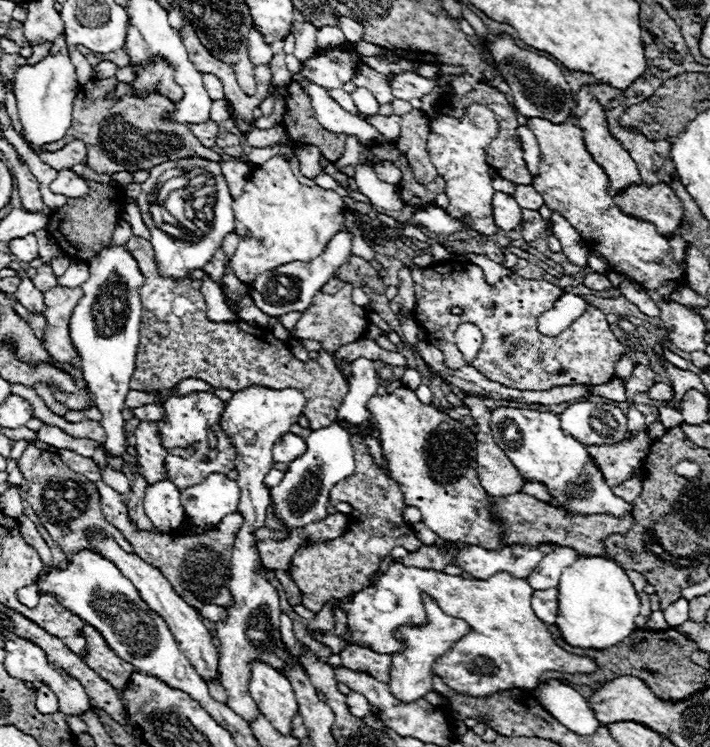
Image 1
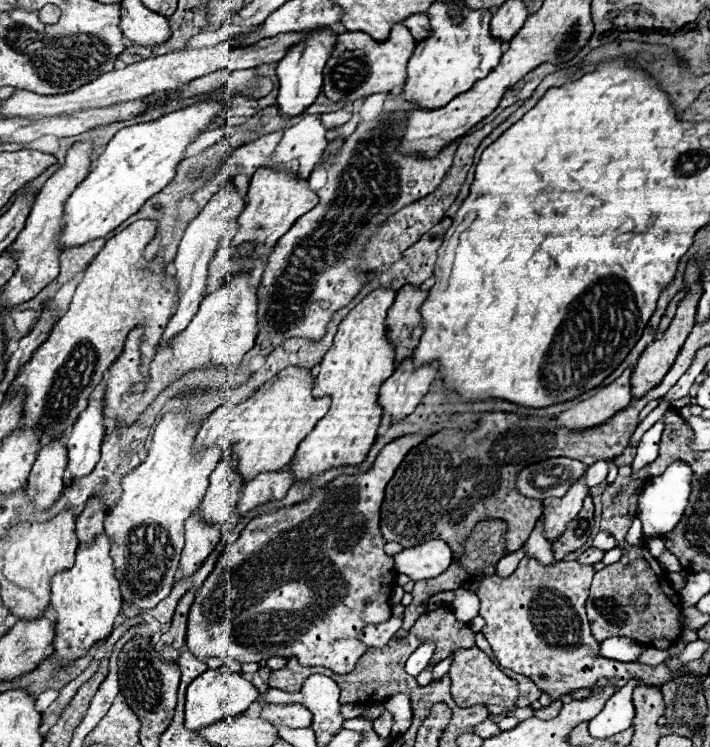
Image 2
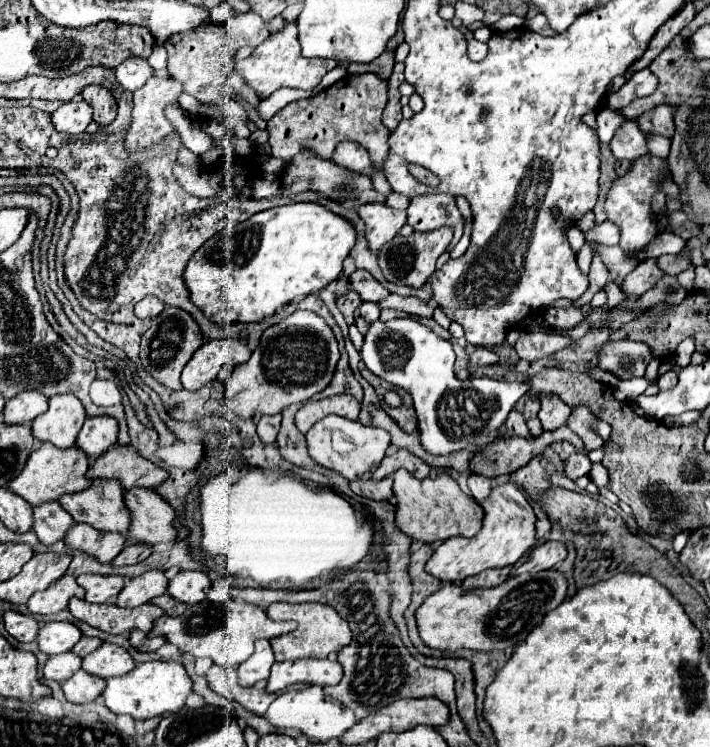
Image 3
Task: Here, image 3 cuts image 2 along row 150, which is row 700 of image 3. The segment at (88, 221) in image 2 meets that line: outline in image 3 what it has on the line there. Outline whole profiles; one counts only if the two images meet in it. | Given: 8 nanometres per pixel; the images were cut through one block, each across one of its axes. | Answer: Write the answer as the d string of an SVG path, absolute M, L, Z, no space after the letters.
M144 662L136 664L134 670L130 670L124 676L108 678L106 688L102 692L104 704L114 714L128 714L134 720L146 720L162 714L172 714L184 708L186 696L192 692L192 680L182 668L180 662Z

